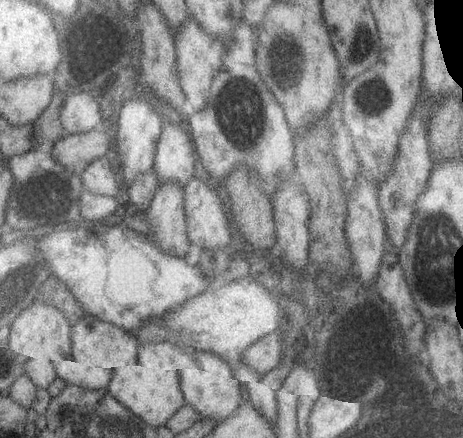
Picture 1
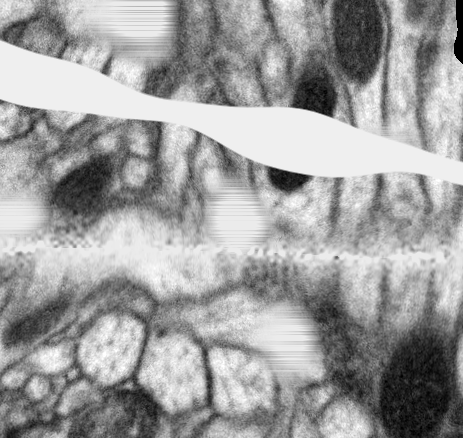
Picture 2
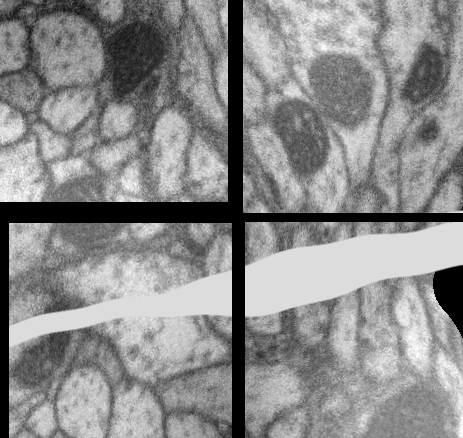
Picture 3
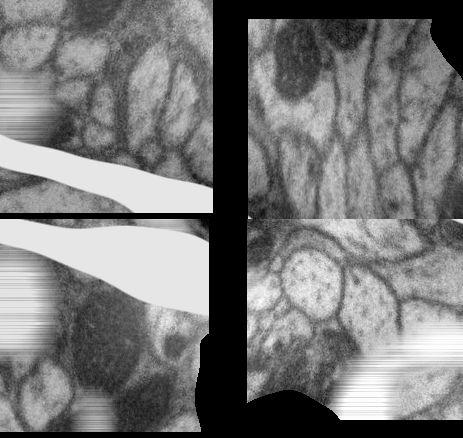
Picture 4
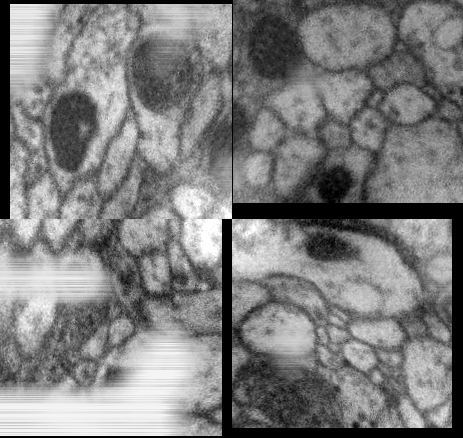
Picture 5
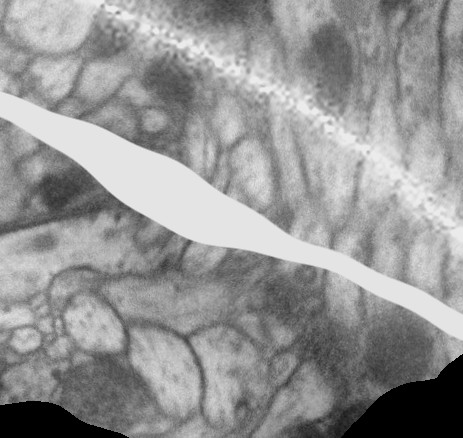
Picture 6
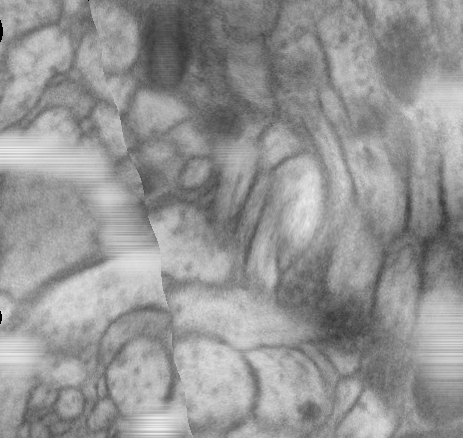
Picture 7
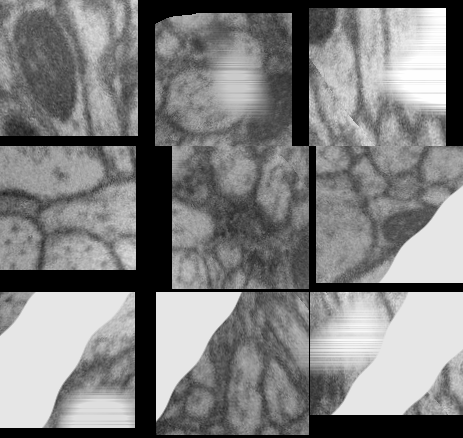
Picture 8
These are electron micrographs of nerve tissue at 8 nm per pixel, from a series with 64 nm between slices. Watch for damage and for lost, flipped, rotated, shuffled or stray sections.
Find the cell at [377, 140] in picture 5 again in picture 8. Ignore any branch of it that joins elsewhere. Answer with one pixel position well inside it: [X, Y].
[374, 184]

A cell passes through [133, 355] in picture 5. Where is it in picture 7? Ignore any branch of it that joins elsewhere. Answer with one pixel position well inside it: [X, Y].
[298, 395]

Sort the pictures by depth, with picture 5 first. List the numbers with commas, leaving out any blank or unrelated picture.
5, 6, 7, 8, 2, 4, 3, 1

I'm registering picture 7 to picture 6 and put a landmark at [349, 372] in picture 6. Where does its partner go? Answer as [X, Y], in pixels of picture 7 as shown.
[400, 405]

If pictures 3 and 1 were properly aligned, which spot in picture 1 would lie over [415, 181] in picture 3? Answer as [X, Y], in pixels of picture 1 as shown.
[375, 148]

